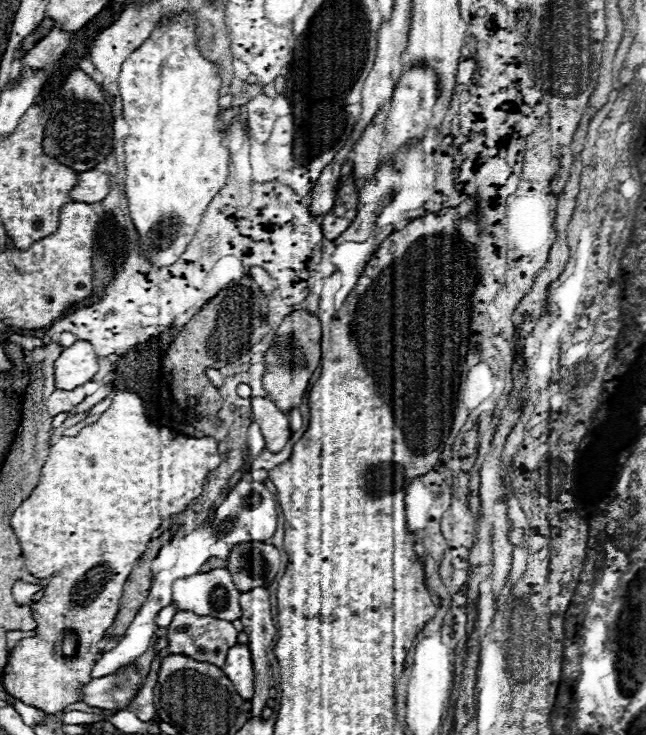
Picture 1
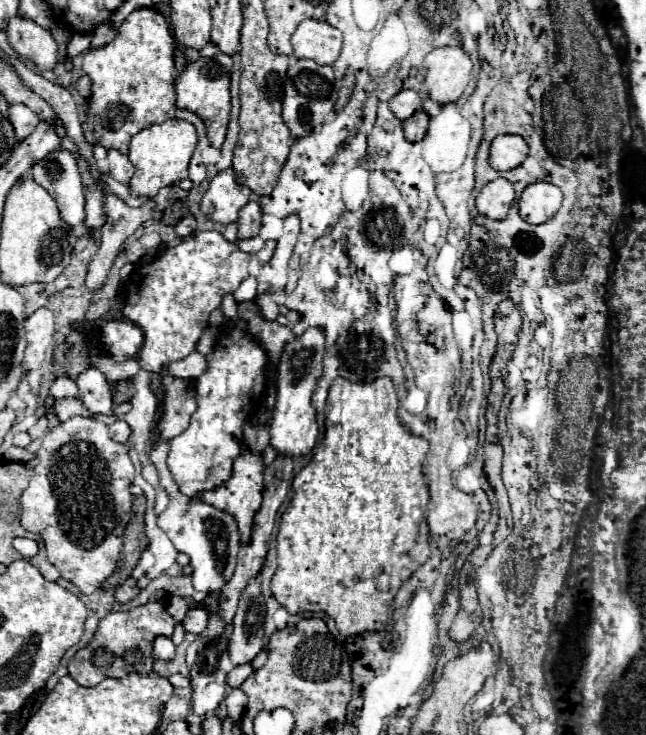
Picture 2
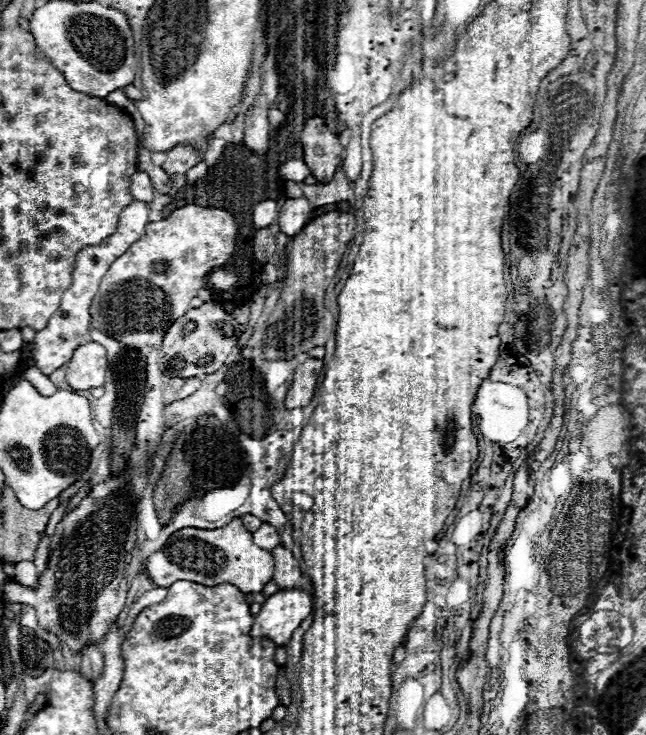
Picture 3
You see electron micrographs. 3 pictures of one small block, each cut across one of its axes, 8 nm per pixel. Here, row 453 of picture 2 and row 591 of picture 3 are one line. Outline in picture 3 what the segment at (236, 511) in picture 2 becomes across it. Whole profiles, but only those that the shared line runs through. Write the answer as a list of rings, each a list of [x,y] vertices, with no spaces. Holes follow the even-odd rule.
[[[234,518],[230,524],[216,530],[200,528],[182,528],[176,530],[162,550],[146,558],[148,578],[160,586],[168,588],[176,580],[192,580],[198,584],[234,584],[240,592],[260,592],[274,574],[272,554],[264,548],[258,548],[252,542],[252,532],[244,530],[242,520]]]

